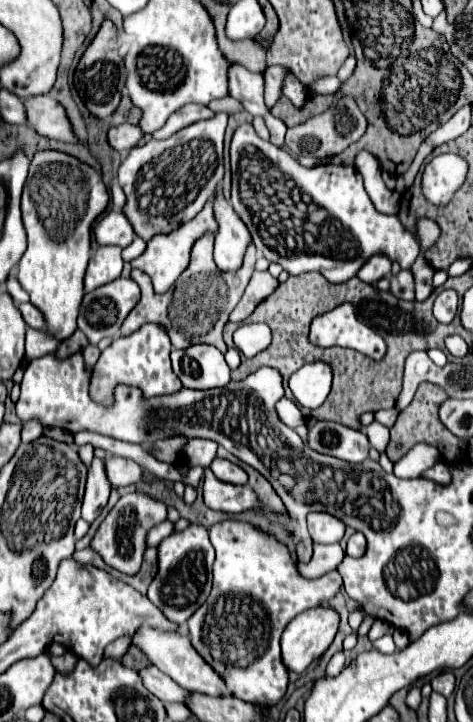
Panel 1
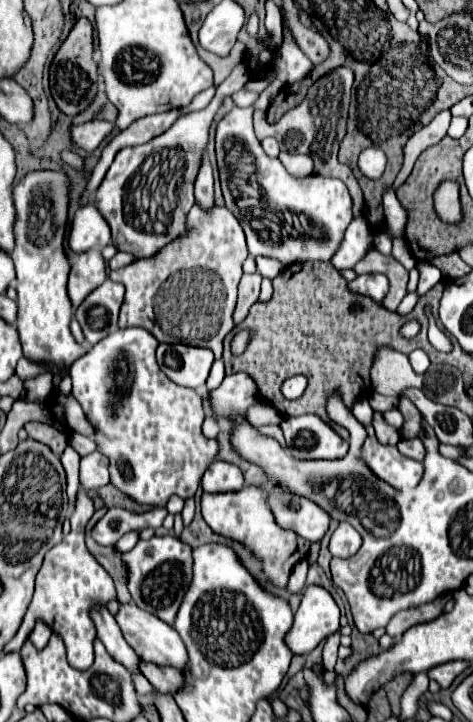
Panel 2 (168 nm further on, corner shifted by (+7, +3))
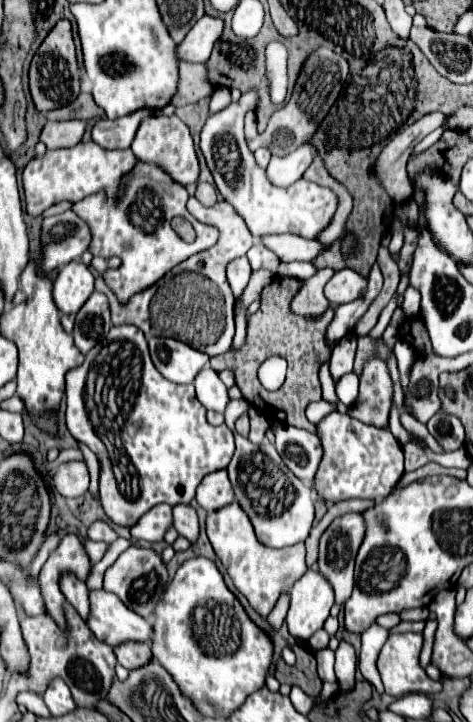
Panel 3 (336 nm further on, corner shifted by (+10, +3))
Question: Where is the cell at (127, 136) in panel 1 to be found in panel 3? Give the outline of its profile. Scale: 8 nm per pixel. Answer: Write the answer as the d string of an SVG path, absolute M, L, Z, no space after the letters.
M66 120L66 122L46 122L46 126L40 132L40 142L46 144L46 148L70 148L76 146L82 140L84 134L84 122L80 120Z

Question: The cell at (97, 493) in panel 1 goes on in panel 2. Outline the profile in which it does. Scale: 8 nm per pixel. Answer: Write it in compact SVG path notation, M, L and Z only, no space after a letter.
M77 492L77 504L71 514L71 532L63 538L61 544L51 548L43 560L43 566L37 574L35 596L29 604L29 610L23 618L21 628L17 630L15 638L5 644L5 652L17 652L33 632L37 622L47 624L55 634L59 634L67 646L69 664L77 670L87 670L93 664L93 640L97 638L97 628L91 620L93 606L107 606L111 600L117 600L113 578L105 572L103 566L89 554L85 546L85 524L95 512L95 502L89 492Z

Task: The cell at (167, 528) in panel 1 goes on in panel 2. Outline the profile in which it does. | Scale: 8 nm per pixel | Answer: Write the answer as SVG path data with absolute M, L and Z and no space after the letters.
M129 532L115 544L115 548L121 552L129 552L135 546L135 542L139 542L139 532Z

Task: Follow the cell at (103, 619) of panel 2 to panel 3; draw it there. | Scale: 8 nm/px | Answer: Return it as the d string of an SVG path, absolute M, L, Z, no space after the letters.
M66 572L60 578L60 586L62 586L62 594L66 596L66 600L78 610L78 614L82 618L86 618L88 616L88 606L90 606L88 604L88 588L86 588L86 584L80 578L76 578L74 574Z

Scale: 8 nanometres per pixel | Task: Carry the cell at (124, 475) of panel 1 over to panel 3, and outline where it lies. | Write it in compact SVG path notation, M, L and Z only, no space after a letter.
M66 462L60 464L52 476L54 488L64 498L76 498L86 494L88 490L88 468L84 462Z

